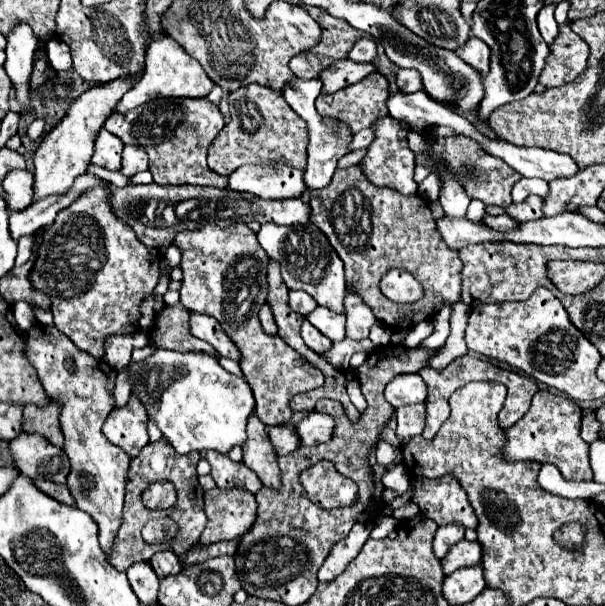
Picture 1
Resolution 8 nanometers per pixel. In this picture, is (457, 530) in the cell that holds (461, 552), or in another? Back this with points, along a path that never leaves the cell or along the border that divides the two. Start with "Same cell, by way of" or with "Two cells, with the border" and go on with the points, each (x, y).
Two cells, with the border (441, 562), (444, 562), (444, 559), (446, 558), (448, 551), (456, 543), (459, 543), (461, 540), (463, 540), (463, 538), (465, 538)

